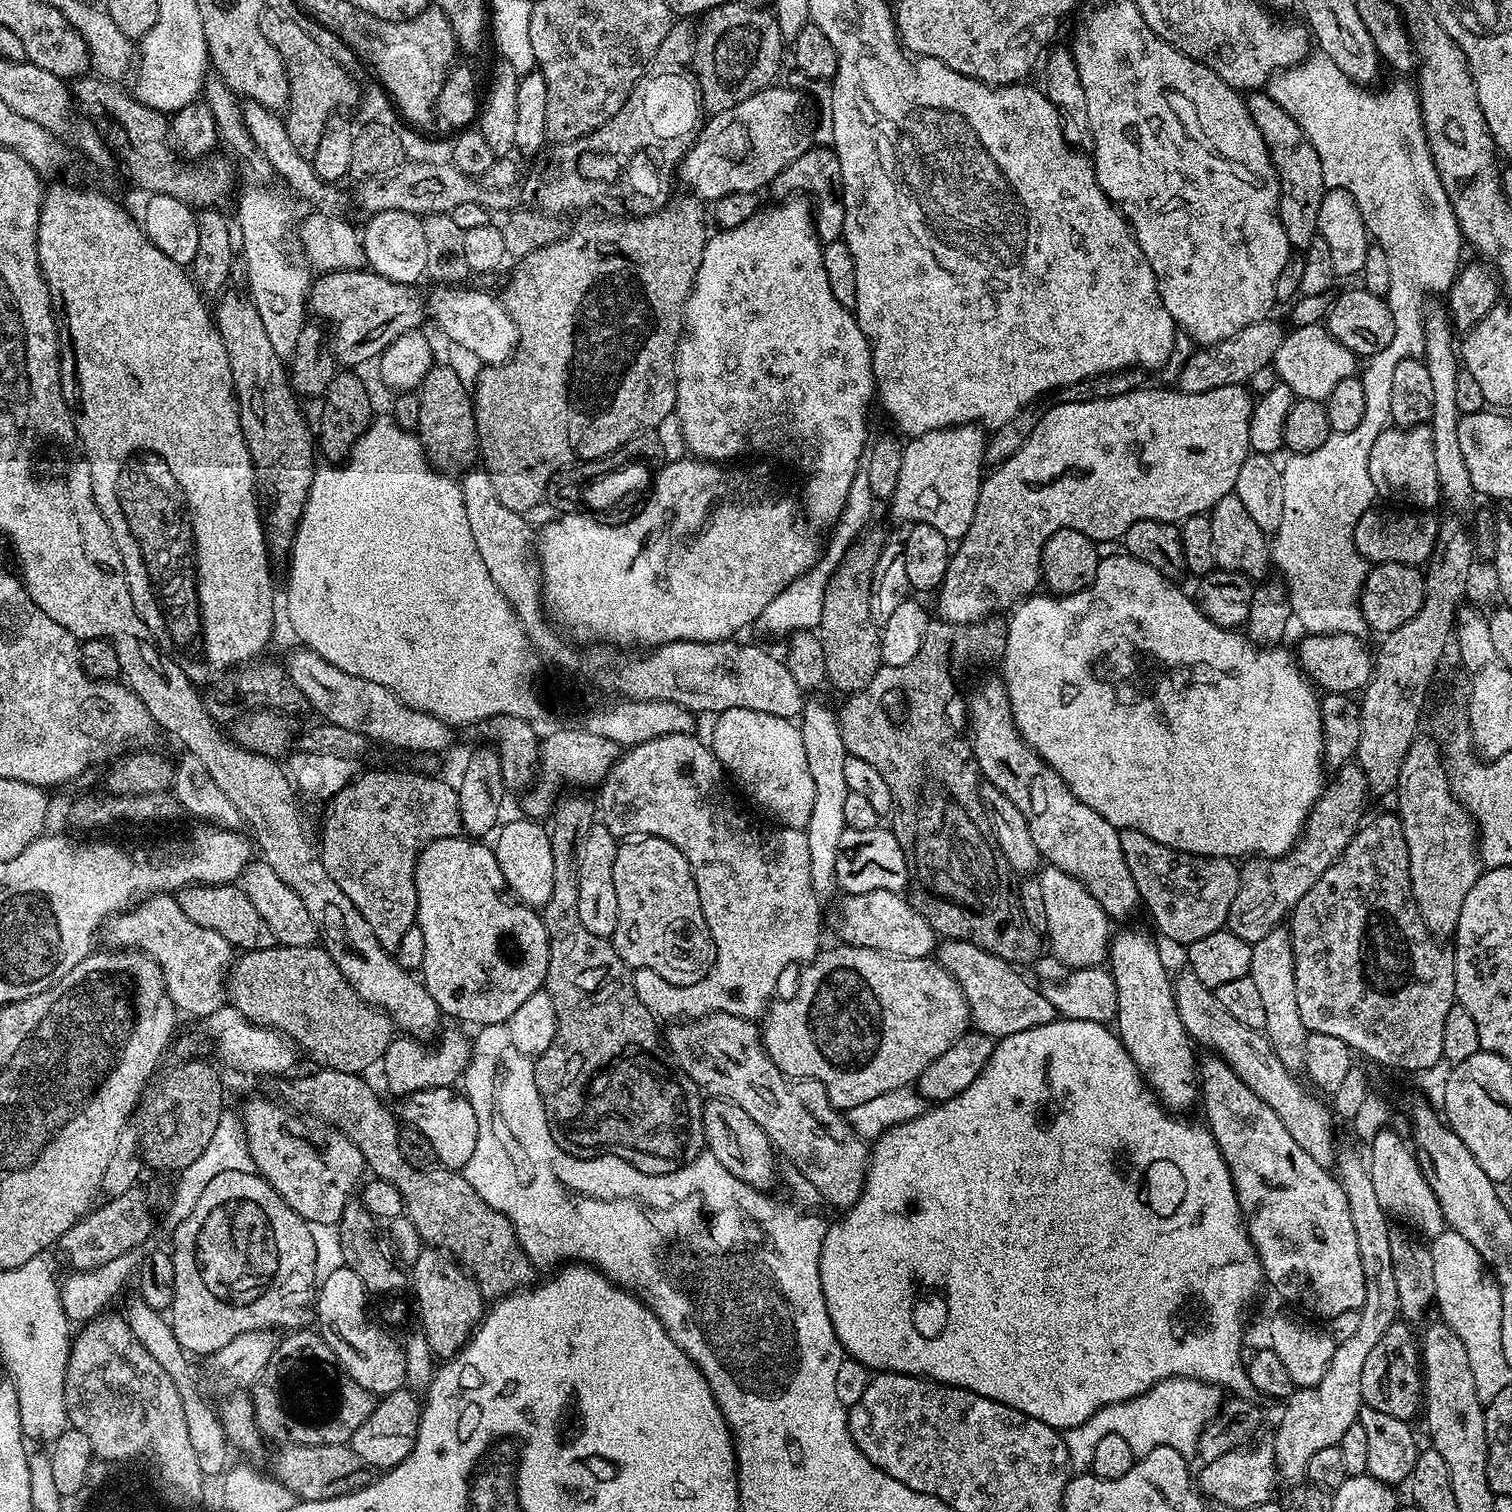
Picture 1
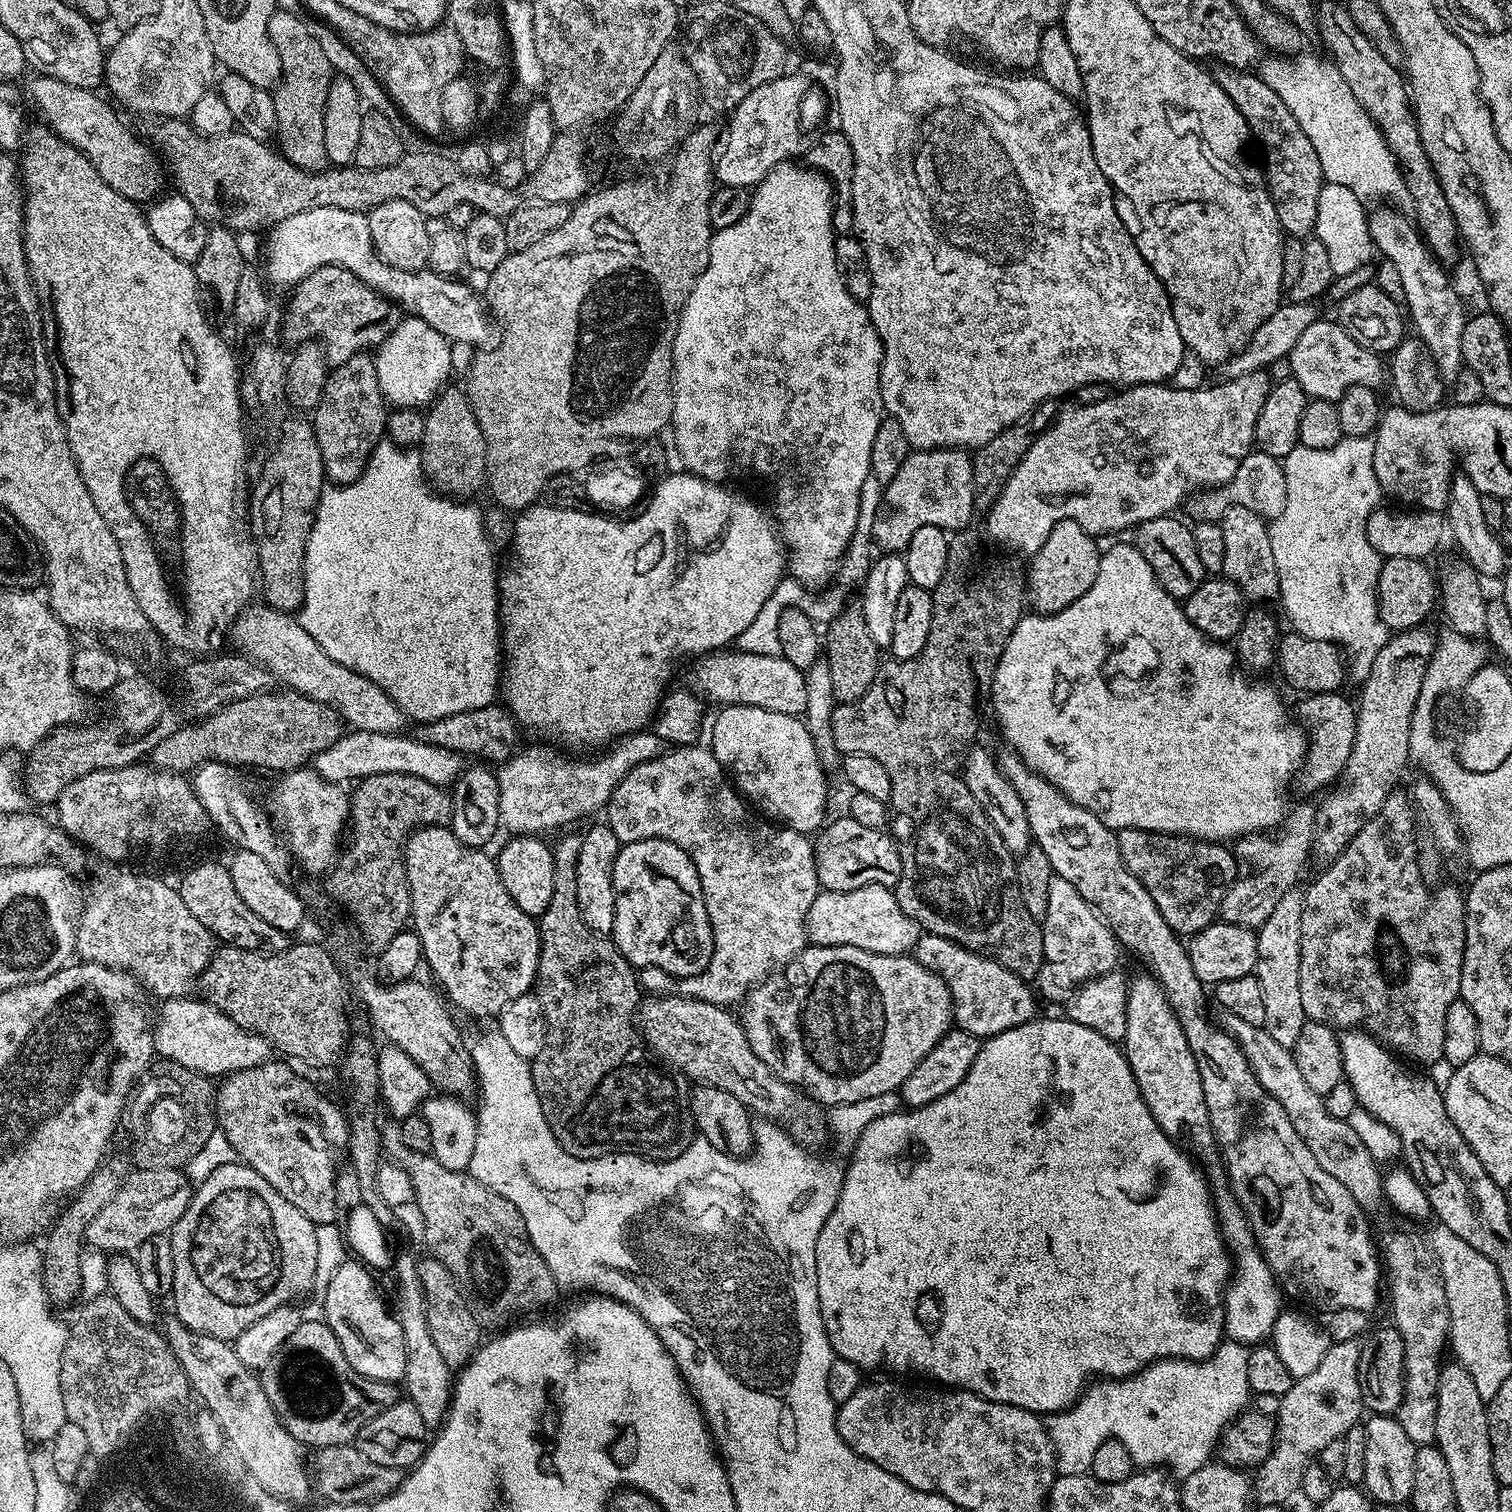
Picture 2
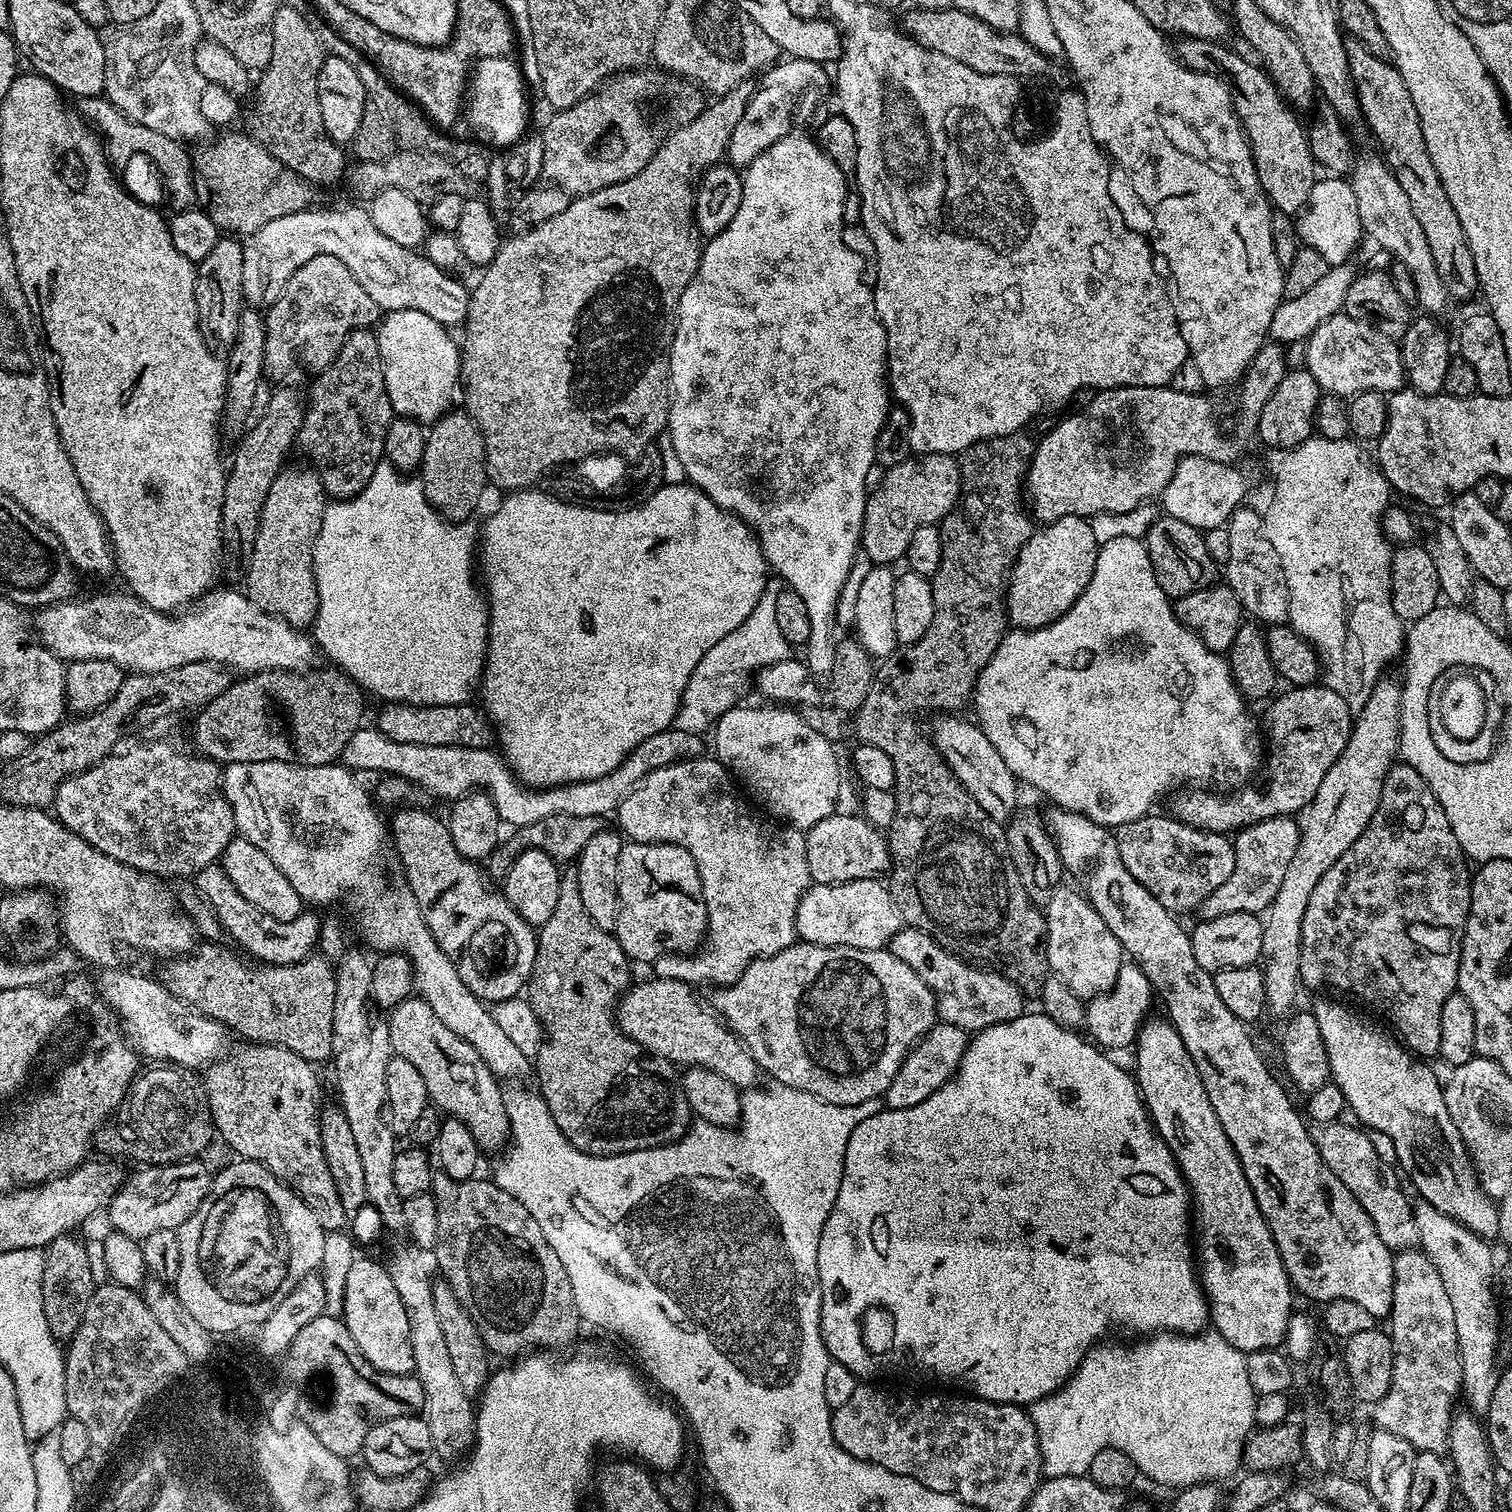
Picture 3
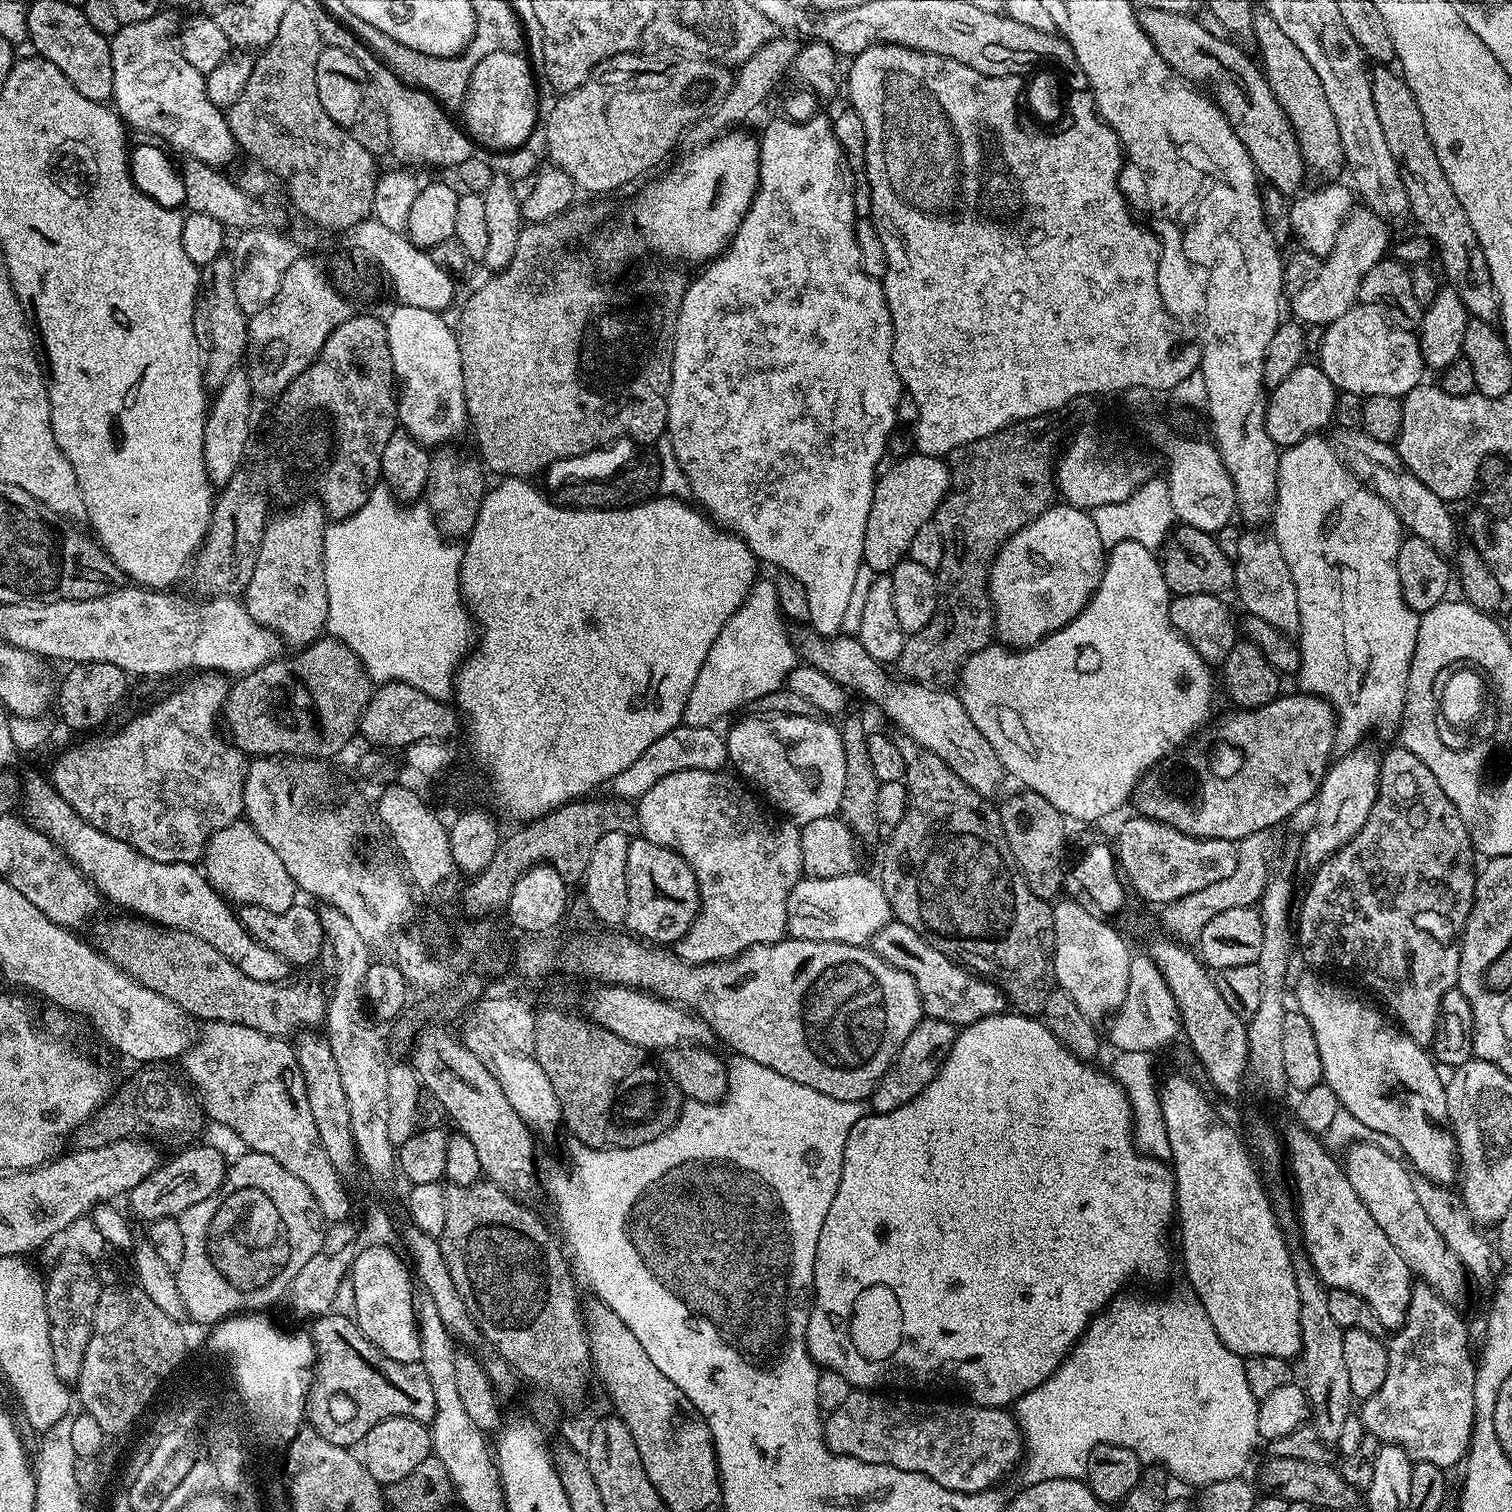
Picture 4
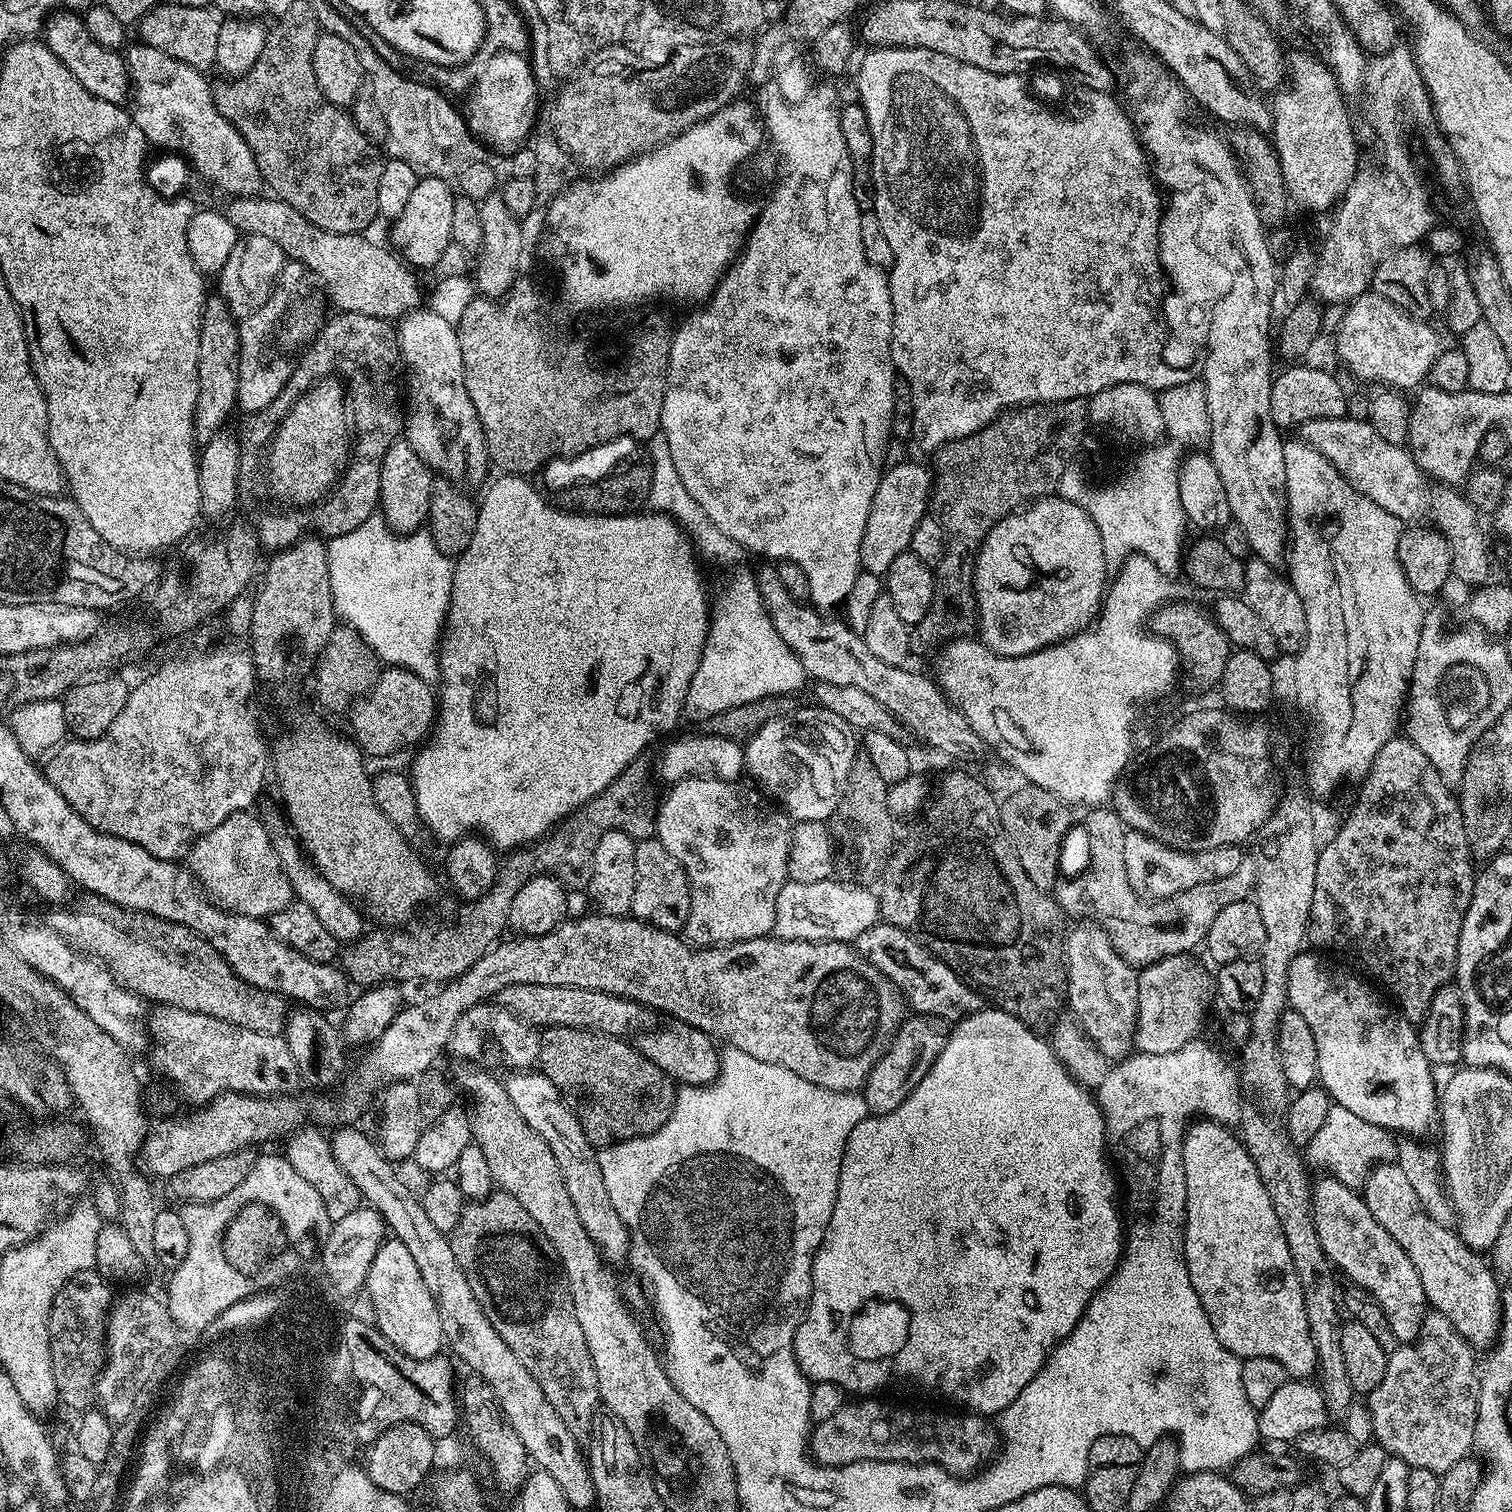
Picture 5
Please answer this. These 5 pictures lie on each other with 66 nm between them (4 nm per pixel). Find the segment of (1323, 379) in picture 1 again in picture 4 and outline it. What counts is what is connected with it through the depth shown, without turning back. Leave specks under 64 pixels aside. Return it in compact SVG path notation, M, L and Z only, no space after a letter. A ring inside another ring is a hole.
M1355 304L1352 306L1350 310L1346 312L1346 314L1342 314L1341 318L1336 318L1335 322L1325 327L1325 332L1322 342L1320 344L1320 357L1318 357L1318 363L1320 368L1326 374L1328 378L1330 378L1330 382L1334 385L1337 391L1343 391L1348 393L1356 393L1362 398L1367 398L1370 396L1382 396L1382 397L1394 397L1396 399L1403 398L1407 393L1413 390L1417 385L1419 385L1424 376L1422 376L1423 372L1426 372L1426 365L1424 359L1421 356L1421 348L1419 337L1410 330L1397 328L1395 325L1391 324L1385 313L1378 307L1375 307L1372 304Z

